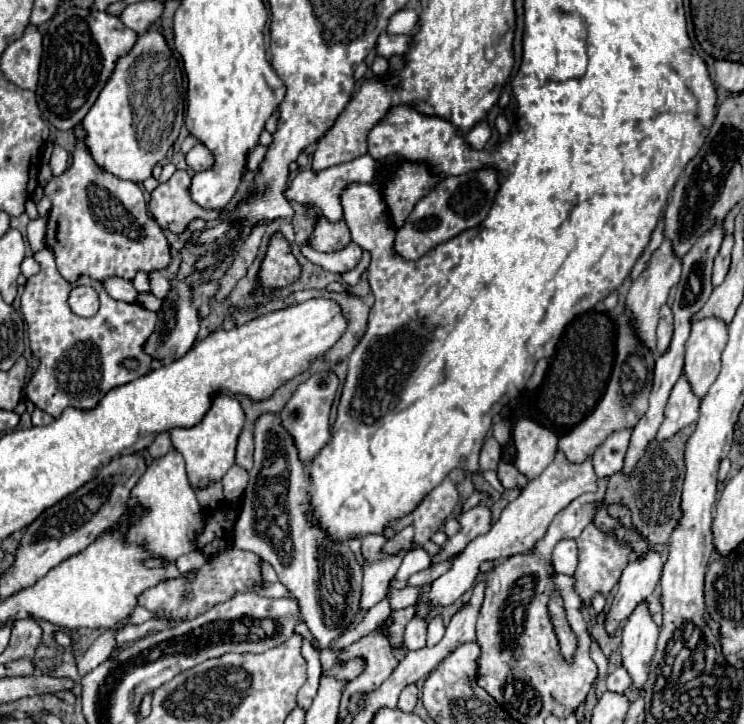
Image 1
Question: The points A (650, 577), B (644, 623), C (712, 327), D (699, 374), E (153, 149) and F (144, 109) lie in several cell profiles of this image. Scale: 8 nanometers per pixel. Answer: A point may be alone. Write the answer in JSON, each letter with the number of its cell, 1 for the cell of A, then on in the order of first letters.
{"A":1,"B":2,"C":3,"D":3,"E":4,"F":4}

